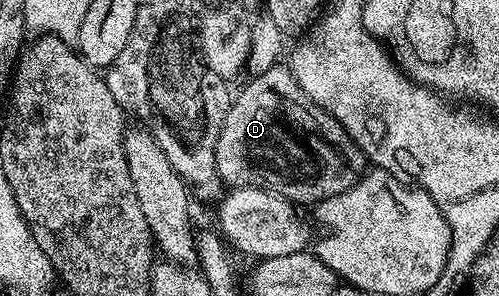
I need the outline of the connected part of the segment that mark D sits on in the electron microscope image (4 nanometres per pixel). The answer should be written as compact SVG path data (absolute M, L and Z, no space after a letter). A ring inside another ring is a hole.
M276 64L262 74L256 74L251 82L230 101L219 132L215 168L226 187L250 186L277 194L288 202L312 207L339 192L347 192L356 184L358 177L367 170L365 154L349 138L349 133L331 117L320 110L299 88L292 69L288 65ZM293 142L301 142L301 150L321 150L321 162L293 162Z

